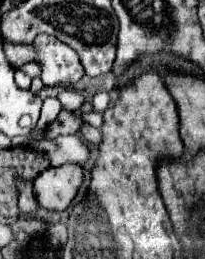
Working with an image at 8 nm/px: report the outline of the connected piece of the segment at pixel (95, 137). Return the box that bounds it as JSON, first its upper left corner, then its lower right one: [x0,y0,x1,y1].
[78,121,102,145]

